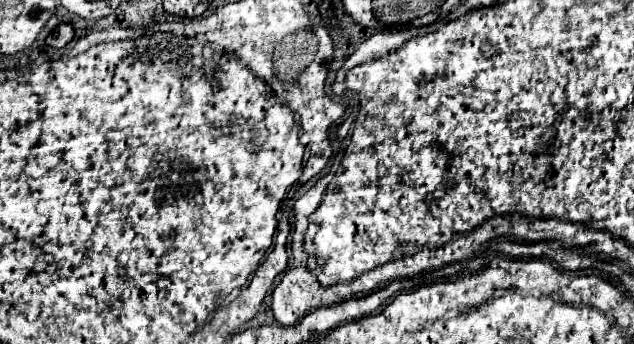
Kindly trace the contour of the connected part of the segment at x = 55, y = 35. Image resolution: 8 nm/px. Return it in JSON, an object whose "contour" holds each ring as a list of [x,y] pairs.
{"contour":[[[62,23],[62,25],[58,25],[58,27],[46,37],[46,43],[48,43],[50,47],[60,49],[60,47],[66,47],[72,39],[74,39],[74,29],[72,29],[70,25]]]}

